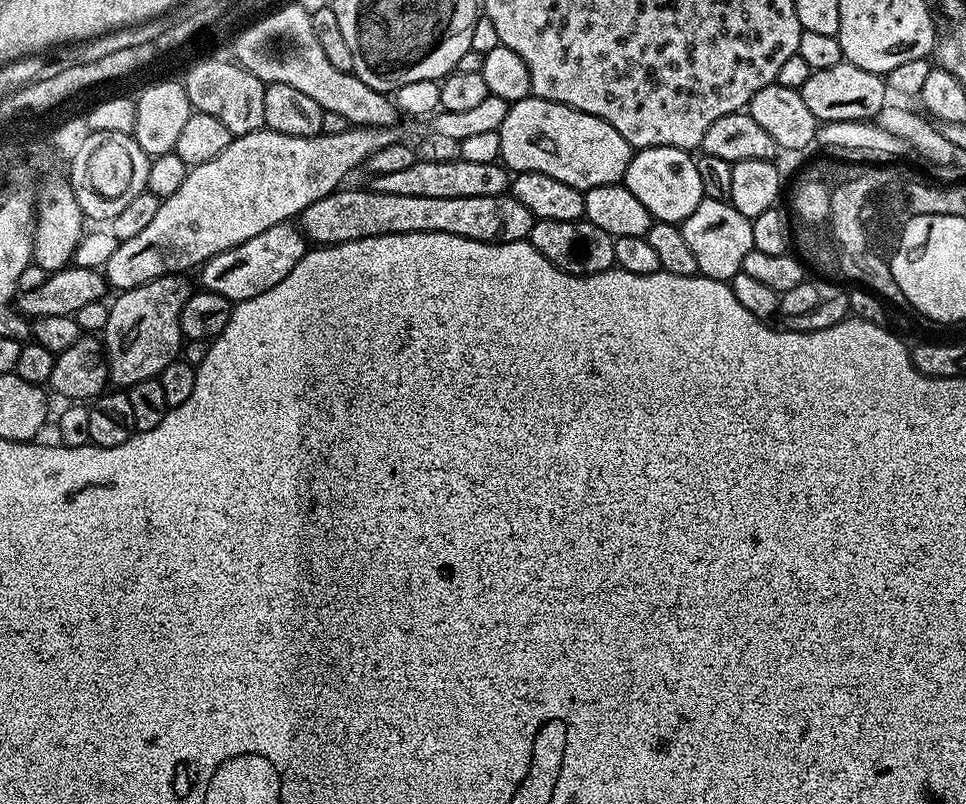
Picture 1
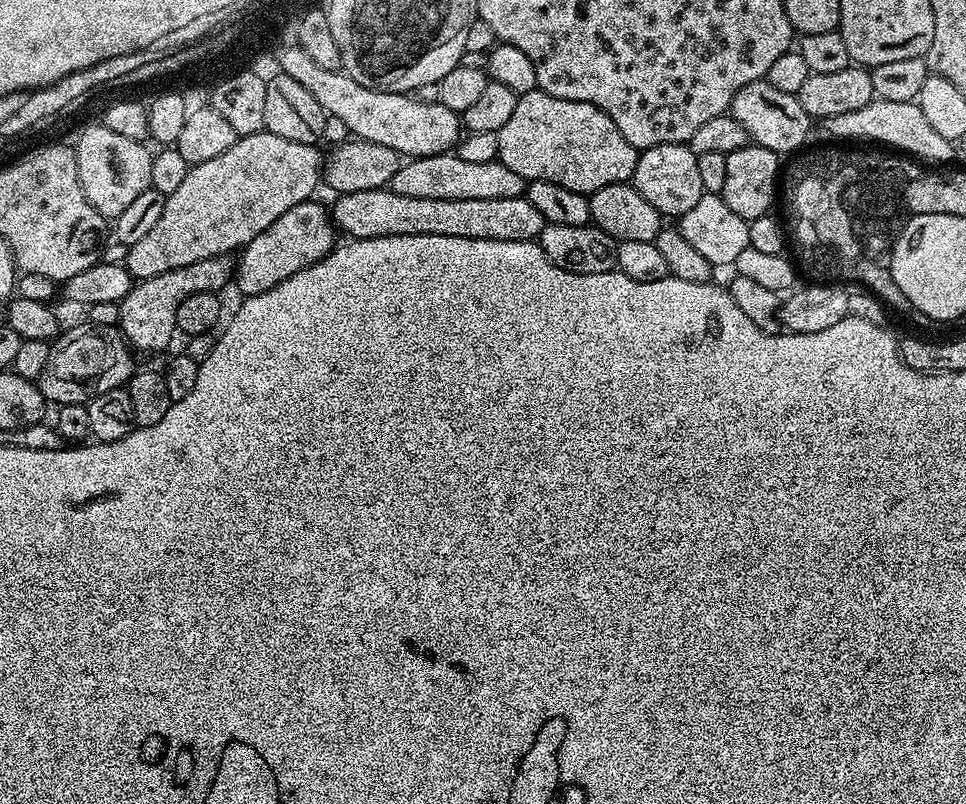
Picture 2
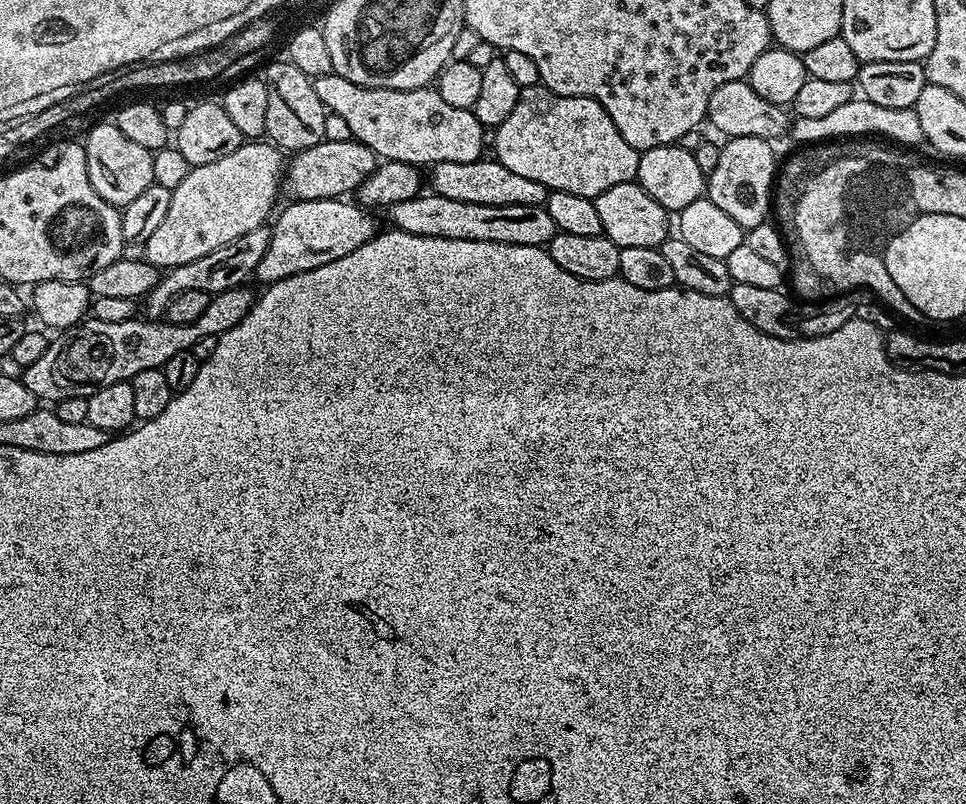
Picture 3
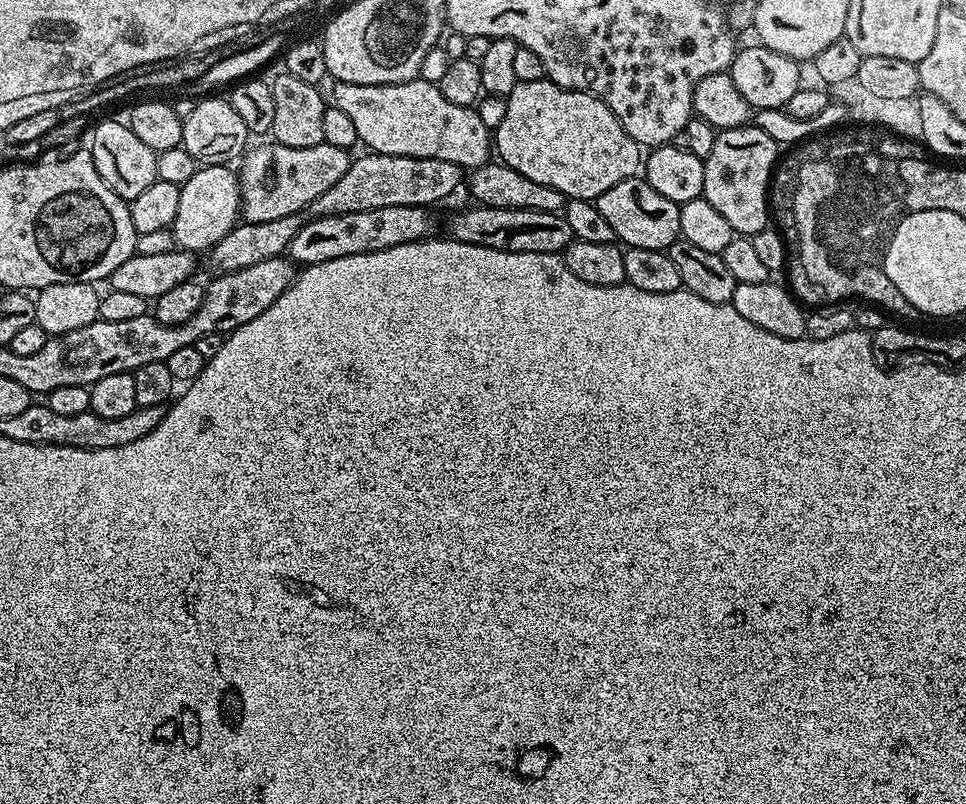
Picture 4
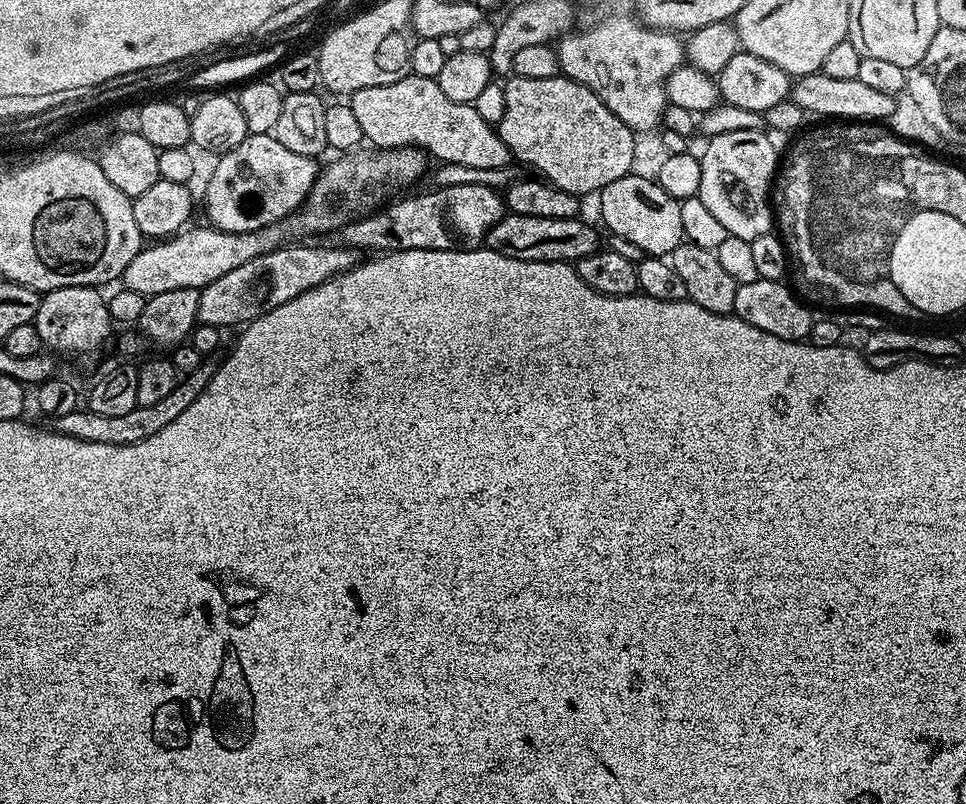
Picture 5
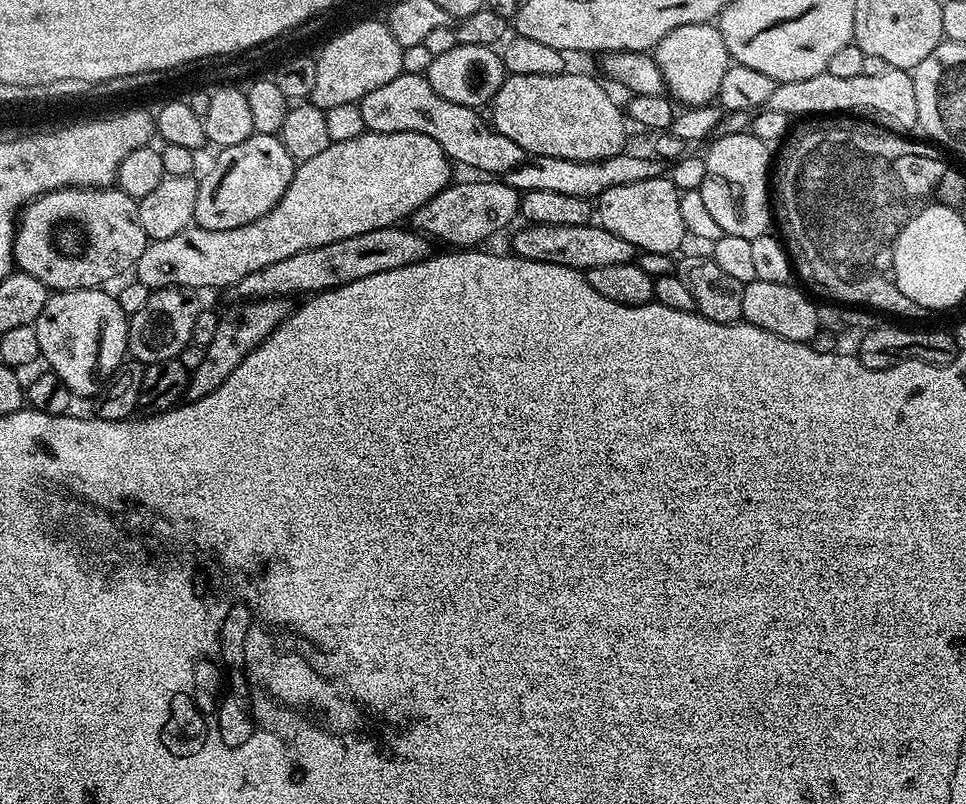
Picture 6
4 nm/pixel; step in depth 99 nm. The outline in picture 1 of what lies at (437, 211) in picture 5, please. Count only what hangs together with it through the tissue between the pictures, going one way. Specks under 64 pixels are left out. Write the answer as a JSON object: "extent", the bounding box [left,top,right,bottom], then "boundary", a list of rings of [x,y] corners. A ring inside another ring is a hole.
{"extent":[198,223,305,302],"boundary":[[[295,223],[270,226],[270,230],[262,230],[262,234],[250,238],[250,242],[242,242],[206,261],[198,272],[199,287],[206,292],[222,294],[233,302],[249,300],[270,290],[270,286],[278,286],[278,282],[282,282],[282,278],[286,278],[286,274],[298,266],[305,251],[305,235]]]}

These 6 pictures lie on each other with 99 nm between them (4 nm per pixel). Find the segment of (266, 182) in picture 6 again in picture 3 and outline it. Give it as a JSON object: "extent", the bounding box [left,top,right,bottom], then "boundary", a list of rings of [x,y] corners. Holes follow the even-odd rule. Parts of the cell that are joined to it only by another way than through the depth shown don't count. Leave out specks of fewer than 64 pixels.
{"extent":[282,139,378,201],"boundary":[[[351,139],[344,142],[324,140],[318,146],[295,153],[282,180],[282,192],[289,201],[335,200],[355,193],[356,187],[376,169],[378,157],[364,144]]]}

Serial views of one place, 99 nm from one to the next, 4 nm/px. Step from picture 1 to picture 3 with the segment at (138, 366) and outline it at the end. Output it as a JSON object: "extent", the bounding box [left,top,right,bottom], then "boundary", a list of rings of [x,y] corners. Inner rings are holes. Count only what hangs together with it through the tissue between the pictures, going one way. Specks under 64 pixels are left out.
{"extent":[147,227,271,318],"boundary":[[[271,227],[250,230],[242,234],[242,238],[234,238],[234,242],[226,242],[226,246],[218,246],[218,250],[210,250],[210,254],[202,258],[194,258],[194,262],[185,262],[182,266],[167,269],[161,275],[159,282],[148,291],[147,315],[152,318],[163,317],[167,313],[170,302],[175,296],[182,294],[182,290],[202,290],[215,294],[247,285],[248,279],[250,281],[253,279],[258,262],[262,262],[262,254],[266,254],[266,246],[270,246],[271,237]]]}

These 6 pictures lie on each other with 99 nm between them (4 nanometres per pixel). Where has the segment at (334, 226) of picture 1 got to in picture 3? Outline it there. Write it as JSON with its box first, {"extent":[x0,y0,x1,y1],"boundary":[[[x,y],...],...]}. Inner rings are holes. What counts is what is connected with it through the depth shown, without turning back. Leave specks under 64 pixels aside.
{"extent":[386,192,557,248],"boundary":[[[428,192],[396,202],[389,205],[386,215],[397,231],[418,234],[424,237],[444,237],[451,240],[469,240],[470,242],[498,242],[499,244],[513,244],[514,246],[534,246],[544,248],[557,234],[554,226],[554,218],[544,208],[543,204],[538,206],[478,206],[478,202],[457,202],[452,198]]]}

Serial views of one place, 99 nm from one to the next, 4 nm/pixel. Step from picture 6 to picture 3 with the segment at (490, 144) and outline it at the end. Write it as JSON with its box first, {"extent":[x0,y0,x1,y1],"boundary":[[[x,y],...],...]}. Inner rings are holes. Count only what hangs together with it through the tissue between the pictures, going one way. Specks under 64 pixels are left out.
{"extent":[312,75,486,166],"boundary":[[[338,75],[318,76],[312,81],[318,98],[322,98],[329,113],[337,115],[350,126],[352,139],[375,152],[381,161],[397,160],[417,166],[433,166],[442,162],[474,162],[485,155],[486,129],[478,122],[471,108],[449,106],[436,92],[435,87],[414,90],[390,90],[389,88],[363,88]]]}

